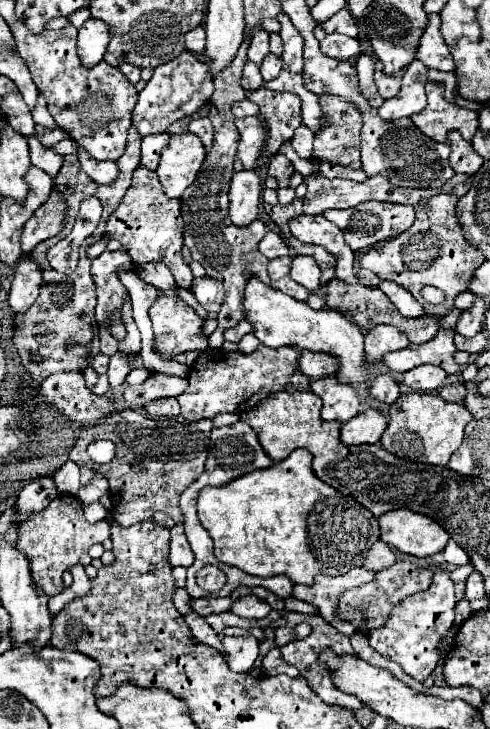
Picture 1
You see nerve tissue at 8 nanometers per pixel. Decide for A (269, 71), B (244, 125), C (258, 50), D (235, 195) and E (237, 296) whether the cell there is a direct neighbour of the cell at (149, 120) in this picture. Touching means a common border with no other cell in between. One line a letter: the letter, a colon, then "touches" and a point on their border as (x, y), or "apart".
A: apart
B: apart
C: apart
D: apart
E: touches (213, 87)

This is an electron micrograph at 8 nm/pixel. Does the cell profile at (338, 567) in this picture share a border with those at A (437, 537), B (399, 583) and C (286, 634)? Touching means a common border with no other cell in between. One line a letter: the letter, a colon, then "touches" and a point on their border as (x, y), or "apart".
A: touches (379, 528)
B: apart
C: apart

